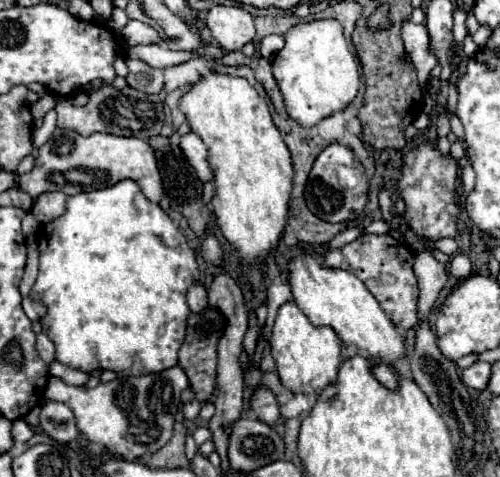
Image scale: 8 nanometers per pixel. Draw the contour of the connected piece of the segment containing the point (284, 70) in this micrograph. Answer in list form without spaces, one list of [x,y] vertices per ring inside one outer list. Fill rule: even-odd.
[[[313,20],[293,26],[285,34],[285,48],[273,58],[273,76],[285,98],[287,114],[299,126],[315,126],[323,118],[345,110],[359,90],[359,70],[337,20]]]

